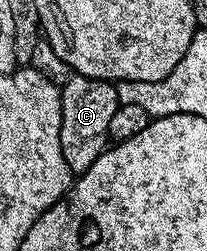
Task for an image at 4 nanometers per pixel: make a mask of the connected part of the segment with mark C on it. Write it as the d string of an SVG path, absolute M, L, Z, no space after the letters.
M72 73L61 86L61 152L72 175L84 174L109 145L107 133L113 112L121 105L116 83Z

